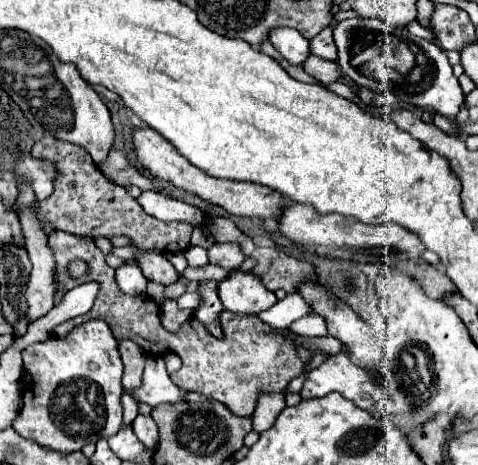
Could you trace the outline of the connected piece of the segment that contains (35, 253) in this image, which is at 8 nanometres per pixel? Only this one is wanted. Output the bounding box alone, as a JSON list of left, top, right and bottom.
[18,185,56,323]

